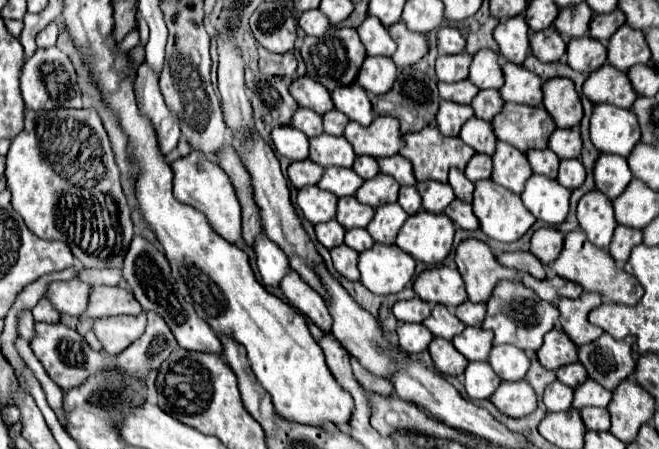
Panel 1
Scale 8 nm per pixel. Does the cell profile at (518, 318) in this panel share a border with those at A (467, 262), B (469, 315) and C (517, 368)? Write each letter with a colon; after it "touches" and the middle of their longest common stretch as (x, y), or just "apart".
A: touches (497, 283)
B: touches (485, 314)
C: touches (512, 345)

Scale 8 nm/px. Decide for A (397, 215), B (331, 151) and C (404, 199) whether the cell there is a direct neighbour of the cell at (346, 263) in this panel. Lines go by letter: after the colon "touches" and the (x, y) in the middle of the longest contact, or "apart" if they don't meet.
A: apart
B: apart
C: apart

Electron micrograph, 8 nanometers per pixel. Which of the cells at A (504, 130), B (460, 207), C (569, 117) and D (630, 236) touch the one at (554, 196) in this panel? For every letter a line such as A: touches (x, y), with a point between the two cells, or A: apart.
A: apart
B: apart
C: apart
D: apart

